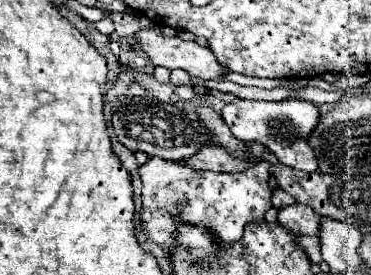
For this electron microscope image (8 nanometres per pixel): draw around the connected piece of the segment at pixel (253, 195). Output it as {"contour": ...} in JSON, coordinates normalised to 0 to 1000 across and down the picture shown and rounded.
{"contour":[[[429,571],[402,578],[375,607],[385,665],[380,804],[396,862],[439,898],[445,927],[461,927],[461,905],[472,905],[472,825],[482,811],[547,818],[590,884],[644,876],[655,825],[677,804],[709,804],[714,767],[730,753],[736,687],[725,680],[725,607],[730,593],[704,585],[650,629],[574,629],[526,622]]]}

